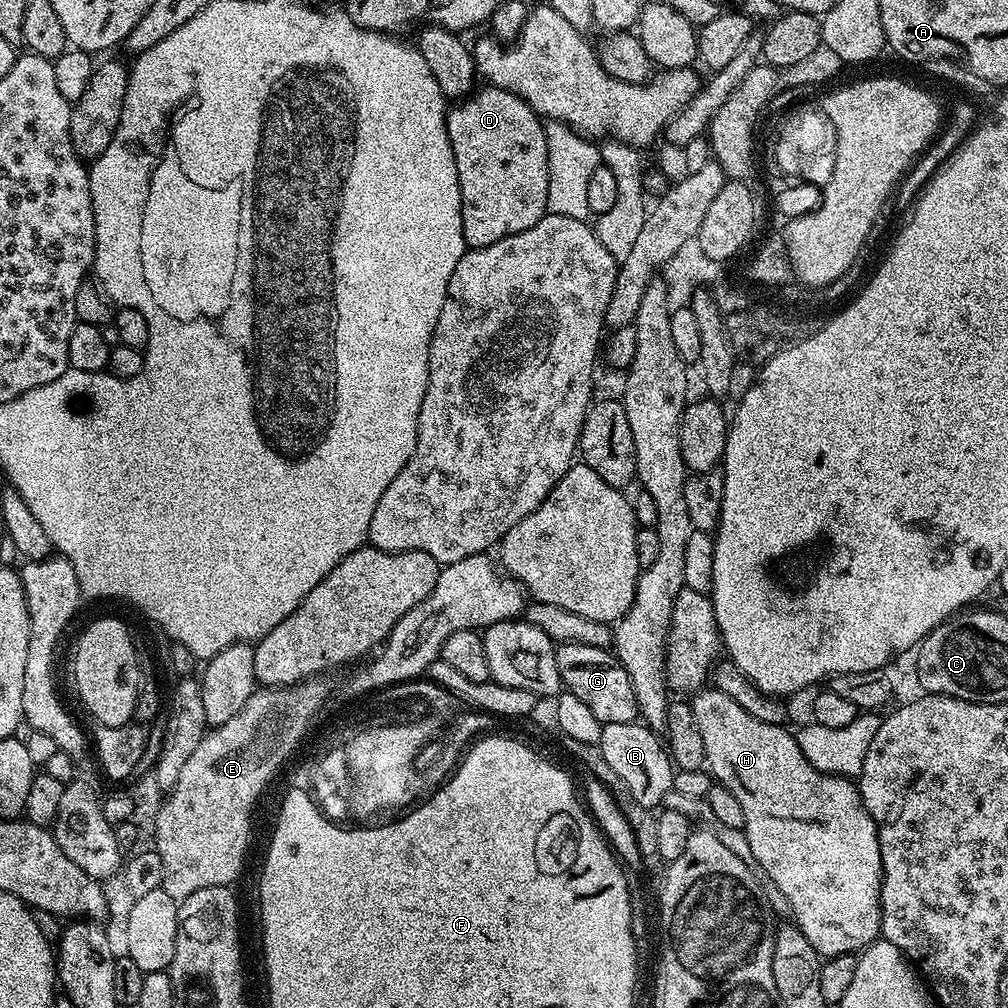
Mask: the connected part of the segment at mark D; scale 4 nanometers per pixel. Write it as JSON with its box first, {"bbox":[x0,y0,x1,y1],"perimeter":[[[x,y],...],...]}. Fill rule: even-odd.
{"bbox":[446,86,550,249],"perimeter":[[[491,86],[480,90],[453,103],[446,112],[446,130],[454,150],[454,166],[458,166],[462,234],[469,249],[485,248],[510,234],[530,230],[530,226],[534,226],[548,211],[547,186],[550,183],[545,121],[525,100],[518,98],[518,94]]]}

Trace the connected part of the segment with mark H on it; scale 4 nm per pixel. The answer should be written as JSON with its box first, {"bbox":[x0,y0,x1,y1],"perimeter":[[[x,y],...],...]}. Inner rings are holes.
{"bbox":[690,686,884,958],"perimeter":[[[705,686],[700,689],[699,692],[695,693],[691,697],[690,703],[692,705],[692,709],[694,710],[694,718],[698,722],[698,734],[702,734],[702,746],[706,746],[706,754],[708,755],[708,759],[706,761],[707,771],[712,771],[717,781],[726,786],[726,790],[730,790],[730,794],[734,794],[734,798],[738,798],[738,803],[742,806],[742,814],[744,815],[744,826],[742,829],[742,835],[748,839],[748,852],[747,855],[751,857],[754,861],[756,859],[755,867],[759,869],[761,873],[765,872],[766,875],[772,879],[772,888],[777,892],[781,892],[784,895],[784,904],[787,907],[792,907],[792,914],[794,917],[794,923],[797,928],[802,930],[802,934],[806,934],[806,938],[808,939],[813,946],[815,946],[817,953],[821,957],[827,958],[829,956],[847,956],[849,954],[859,953],[861,950],[868,947],[868,945],[874,943],[874,941],[880,936],[880,883],[882,882],[882,878],[884,877],[884,871],[882,870],[882,854],[880,853],[880,847],[878,846],[878,830],[876,829],[876,823],[874,822],[874,818],[870,818],[870,814],[864,809],[864,803],[862,802],[862,798],[860,797],[859,787],[849,777],[846,776],[831,776],[830,774],[826,774],[825,772],[819,772],[817,768],[814,766],[810,766],[810,762],[806,758],[806,754],[802,754],[802,750],[798,746],[798,742],[796,741],[795,735],[790,731],[787,732],[787,727],[771,724],[770,722],[762,722],[758,718],[754,718],[754,714],[746,714],[746,710],[742,710],[742,706],[738,706],[738,702],[734,702],[734,698],[729,698],[728,695],[722,694],[722,690],[718,690],[717,688],[711,686]]]}

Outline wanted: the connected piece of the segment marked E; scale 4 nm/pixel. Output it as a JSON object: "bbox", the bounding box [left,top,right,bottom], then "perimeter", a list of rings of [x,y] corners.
{"bbox":[155,678,328,902],"perimeter":[[[324,678],[301,680],[295,686],[283,688],[261,687],[230,718],[230,722],[215,725],[205,732],[198,750],[190,754],[178,782],[167,793],[164,805],[156,812],[155,852],[161,856],[164,867],[163,887],[170,898],[178,902],[186,899],[194,890],[206,886],[232,886],[244,872],[244,859],[248,856],[248,839],[252,836],[252,811],[256,808],[256,799],[264,792],[275,772],[281,771],[289,763],[299,744],[297,736],[304,731],[309,718],[314,718],[328,700],[328,684]]]}

